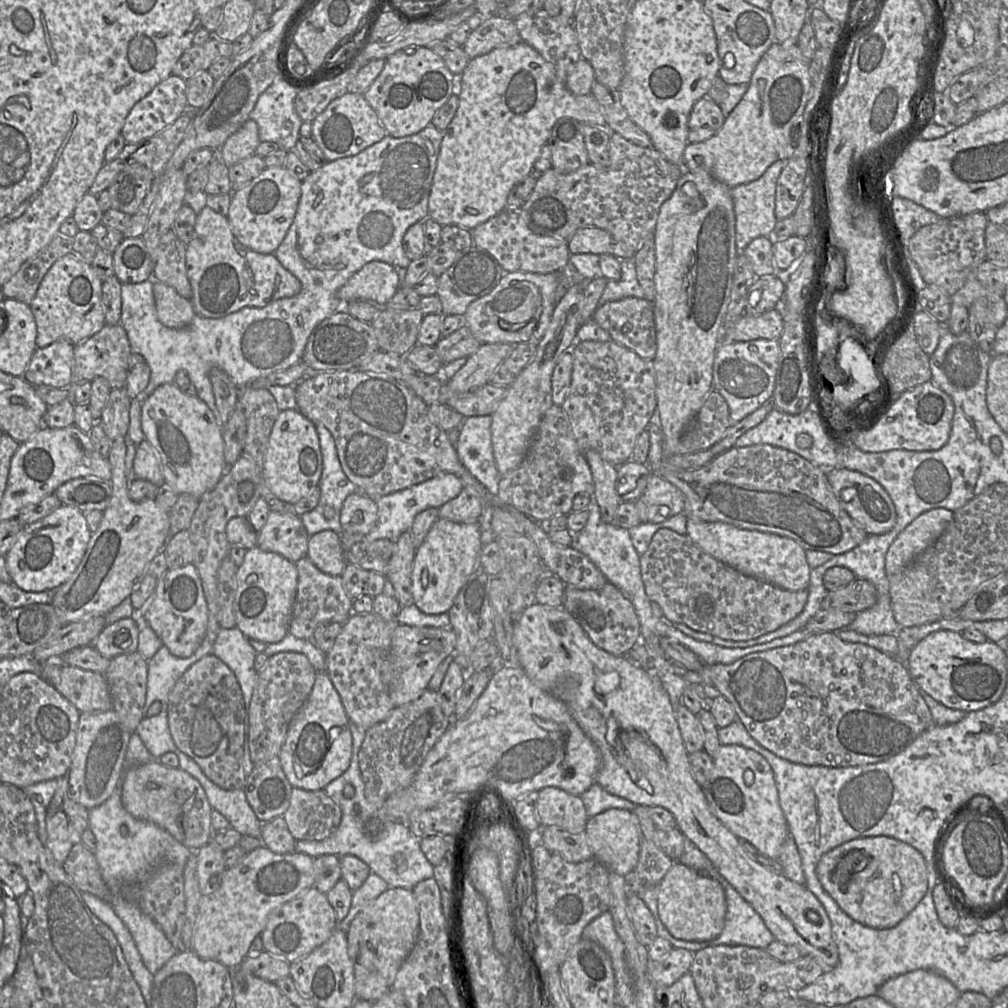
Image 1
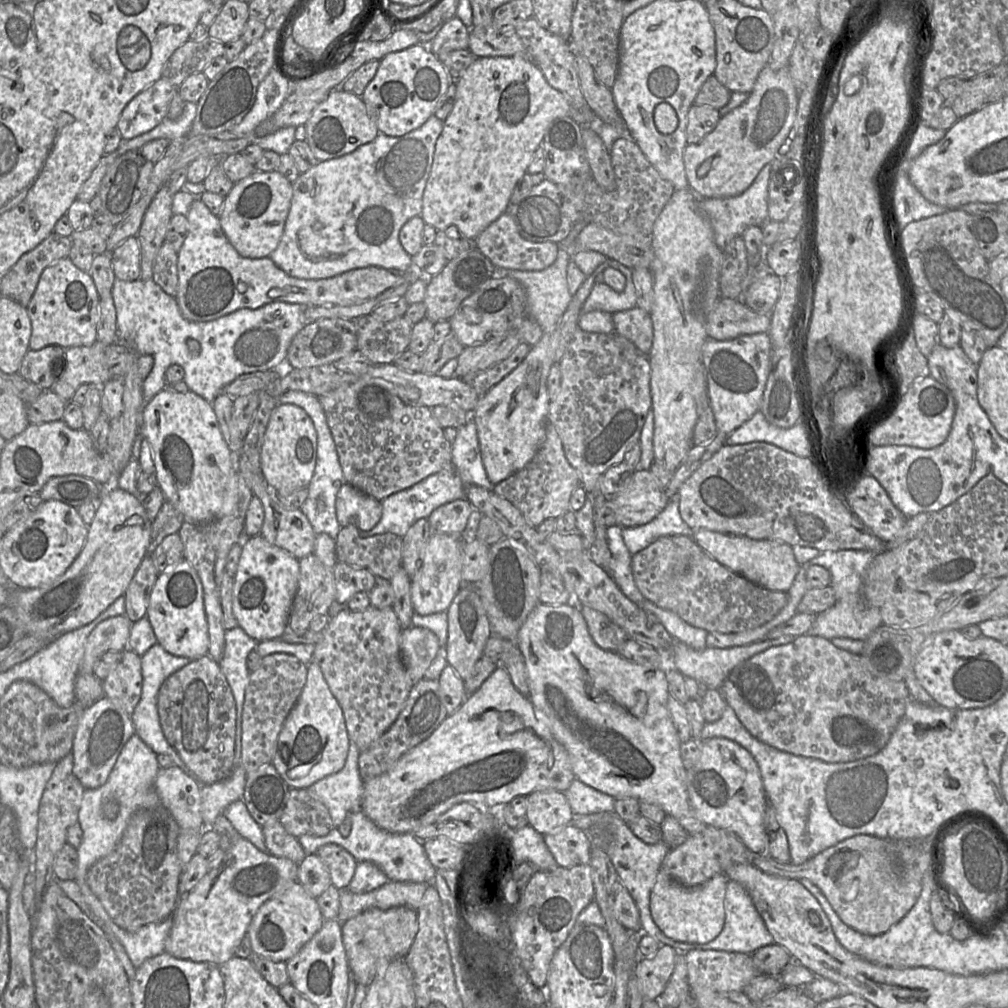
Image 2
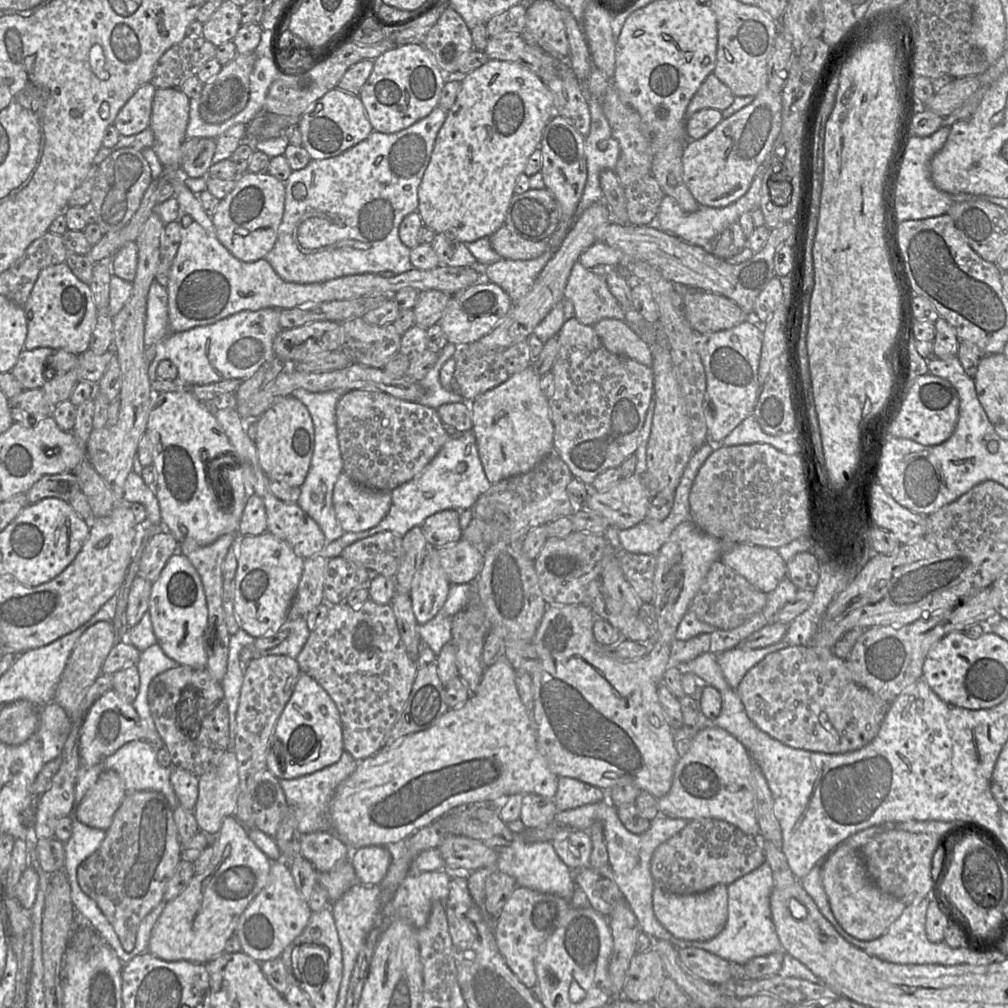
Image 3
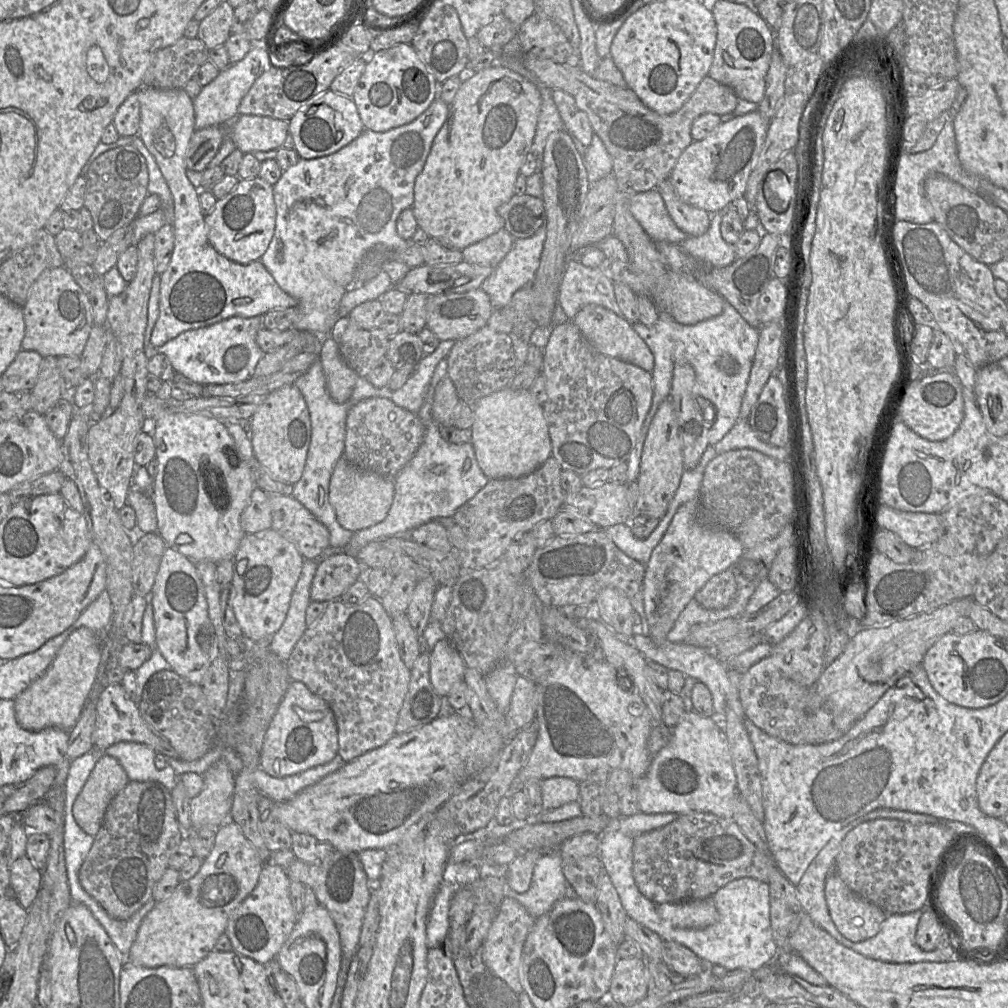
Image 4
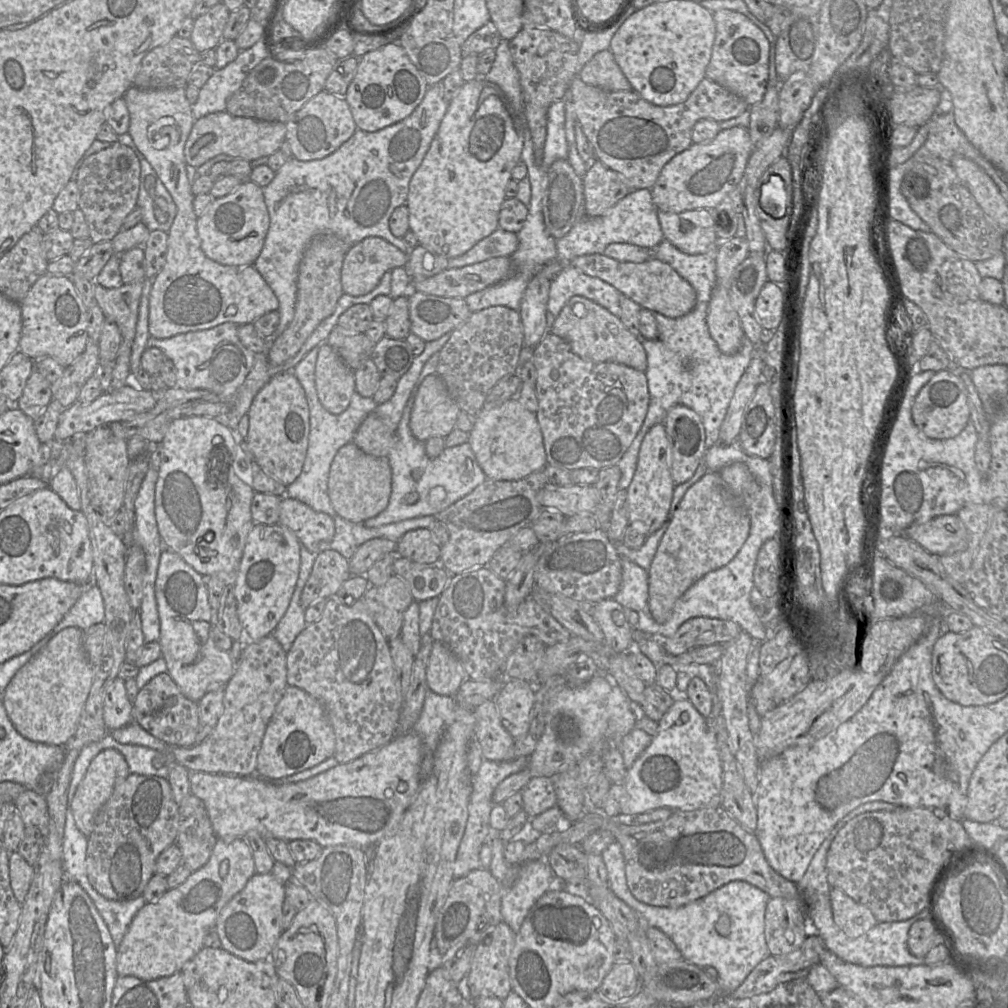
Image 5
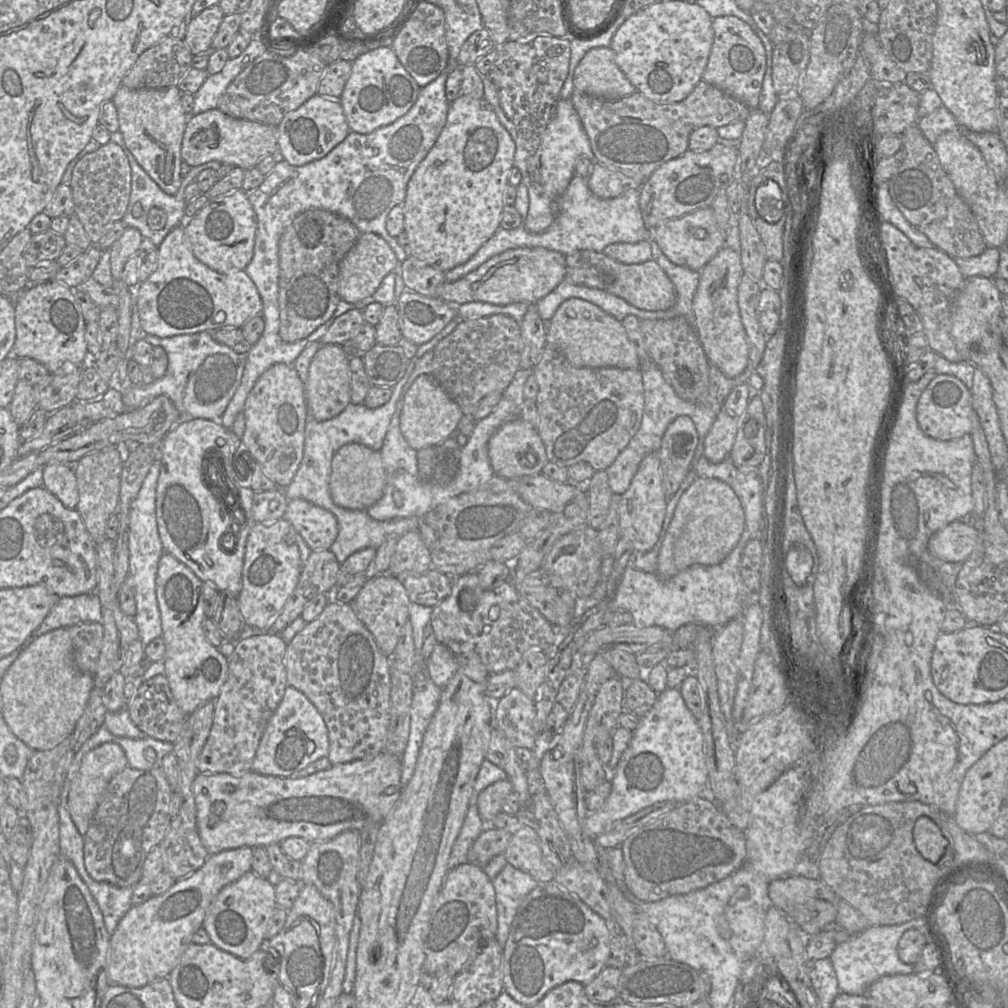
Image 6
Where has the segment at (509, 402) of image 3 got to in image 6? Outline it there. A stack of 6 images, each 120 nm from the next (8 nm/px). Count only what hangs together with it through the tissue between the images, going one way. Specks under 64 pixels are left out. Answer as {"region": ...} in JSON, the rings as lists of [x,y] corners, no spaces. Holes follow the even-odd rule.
{"region":[[[521,418],[505,423],[493,434],[488,443],[488,457],[494,474],[506,480],[541,474],[548,462],[536,428]]]}

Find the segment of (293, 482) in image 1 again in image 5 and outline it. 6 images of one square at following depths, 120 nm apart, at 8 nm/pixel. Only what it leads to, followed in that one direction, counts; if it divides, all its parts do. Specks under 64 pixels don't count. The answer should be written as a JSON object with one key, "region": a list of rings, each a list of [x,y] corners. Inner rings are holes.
{"region":[[[292,371],[278,373],[255,395],[247,412],[249,427],[245,438],[245,446],[256,464],[266,473],[273,476],[285,486],[291,485],[300,475],[308,447],[309,408],[305,392]]]}

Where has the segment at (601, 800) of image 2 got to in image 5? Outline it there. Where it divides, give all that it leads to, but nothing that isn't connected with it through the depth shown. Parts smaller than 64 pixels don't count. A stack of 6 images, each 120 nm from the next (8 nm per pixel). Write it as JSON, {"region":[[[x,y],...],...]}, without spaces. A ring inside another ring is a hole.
{"region":[[[551,777],[532,778],[521,790],[523,810],[532,819],[557,805],[557,797]]]}

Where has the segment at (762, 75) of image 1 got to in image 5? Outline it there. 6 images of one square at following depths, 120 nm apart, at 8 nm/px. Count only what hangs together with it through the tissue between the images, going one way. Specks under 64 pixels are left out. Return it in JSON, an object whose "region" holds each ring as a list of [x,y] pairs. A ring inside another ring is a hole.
{"region":[[[740,126],[721,130],[711,141],[692,143],[661,169],[650,189],[654,205],[659,211],[673,213],[716,207],[739,186],[753,150],[748,129]]]}

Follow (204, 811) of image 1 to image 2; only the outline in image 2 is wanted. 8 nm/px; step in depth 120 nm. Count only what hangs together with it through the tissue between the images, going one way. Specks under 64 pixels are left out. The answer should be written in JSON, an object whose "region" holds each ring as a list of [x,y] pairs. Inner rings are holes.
{"region":[[[179,767],[160,768],[155,780],[155,791],[165,809],[176,820],[180,829],[202,832],[201,787]]]}

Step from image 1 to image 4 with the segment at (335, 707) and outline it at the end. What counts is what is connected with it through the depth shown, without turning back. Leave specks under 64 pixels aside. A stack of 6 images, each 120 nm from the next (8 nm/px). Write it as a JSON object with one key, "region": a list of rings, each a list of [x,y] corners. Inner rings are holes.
{"region":[[[293,680],[270,724],[262,747],[260,767],[270,776],[283,778],[326,764],[338,754],[338,729],[329,704],[314,694],[304,683]]]}

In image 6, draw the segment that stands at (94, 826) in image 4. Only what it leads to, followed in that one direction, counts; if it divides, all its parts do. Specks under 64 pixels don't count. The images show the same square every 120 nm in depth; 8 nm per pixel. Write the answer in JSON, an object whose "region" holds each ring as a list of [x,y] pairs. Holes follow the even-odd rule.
{"region":[[[114,742],[103,743],[90,750],[82,759],[81,766],[72,780],[68,794],[68,807],[72,821],[84,836],[88,831],[92,816],[100,803],[109,781],[114,775],[128,766],[125,752]]]}

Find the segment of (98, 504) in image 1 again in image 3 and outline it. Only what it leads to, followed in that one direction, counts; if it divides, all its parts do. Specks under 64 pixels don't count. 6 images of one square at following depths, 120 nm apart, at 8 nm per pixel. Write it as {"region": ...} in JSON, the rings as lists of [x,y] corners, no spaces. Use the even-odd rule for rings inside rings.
{"region":[[[64,472],[43,476],[26,492],[26,495],[30,504],[49,497],[70,502],[80,492],[80,482],[75,473]]]}

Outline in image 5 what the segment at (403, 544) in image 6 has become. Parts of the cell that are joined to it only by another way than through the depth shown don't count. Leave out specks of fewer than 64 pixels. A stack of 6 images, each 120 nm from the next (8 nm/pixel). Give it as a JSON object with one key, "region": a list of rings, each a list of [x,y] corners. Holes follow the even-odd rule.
{"region":[[[419,528],[408,531],[397,542],[396,553],[417,564],[440,564],[441,546],[430,529]]]}

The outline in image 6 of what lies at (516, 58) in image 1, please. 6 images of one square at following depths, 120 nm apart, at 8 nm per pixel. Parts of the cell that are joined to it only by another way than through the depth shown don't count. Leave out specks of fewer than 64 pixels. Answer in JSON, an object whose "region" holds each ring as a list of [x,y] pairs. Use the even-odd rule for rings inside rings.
{"region":[[[460,94],[450,102],[445,126],[407,185],[402,205],[404,231],[408,237],[407,256],[444,273],[467,262],[500,228],[504,192],[514,166],[514,154],[512,137],[485,99]]]}

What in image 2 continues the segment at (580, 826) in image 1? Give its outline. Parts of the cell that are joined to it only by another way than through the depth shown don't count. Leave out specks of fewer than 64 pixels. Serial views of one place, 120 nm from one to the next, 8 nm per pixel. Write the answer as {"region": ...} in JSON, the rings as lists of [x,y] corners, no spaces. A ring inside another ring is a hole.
{"region":[[[547,789],[527,797],[527,819],[539,833],[546,835],[571,824],[574,814],[564,792]]]}

